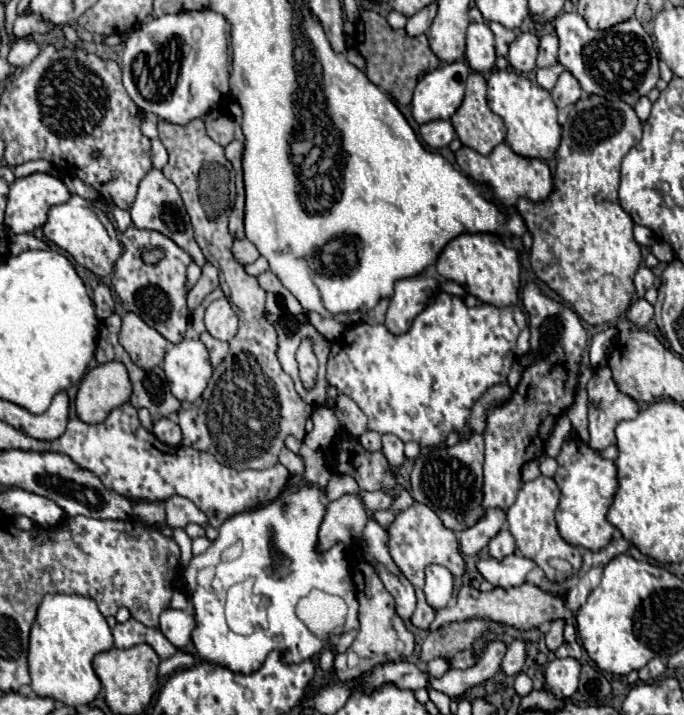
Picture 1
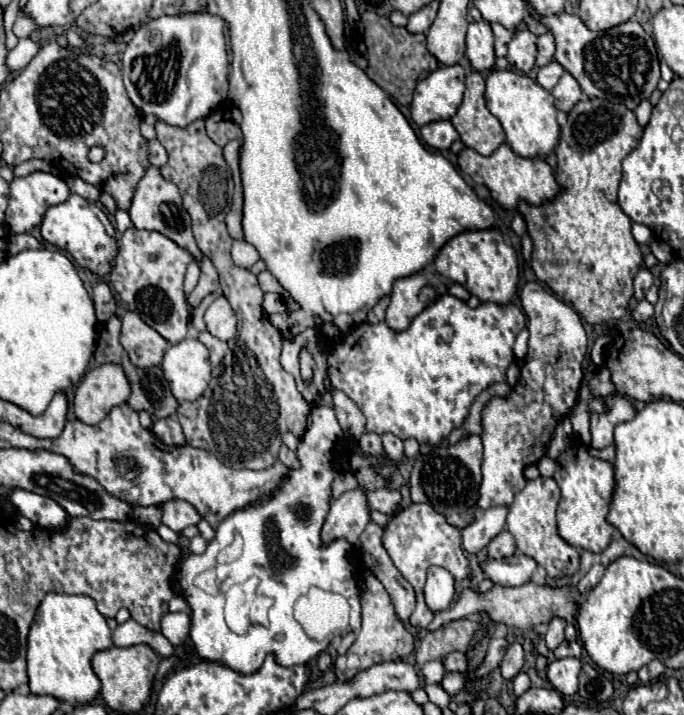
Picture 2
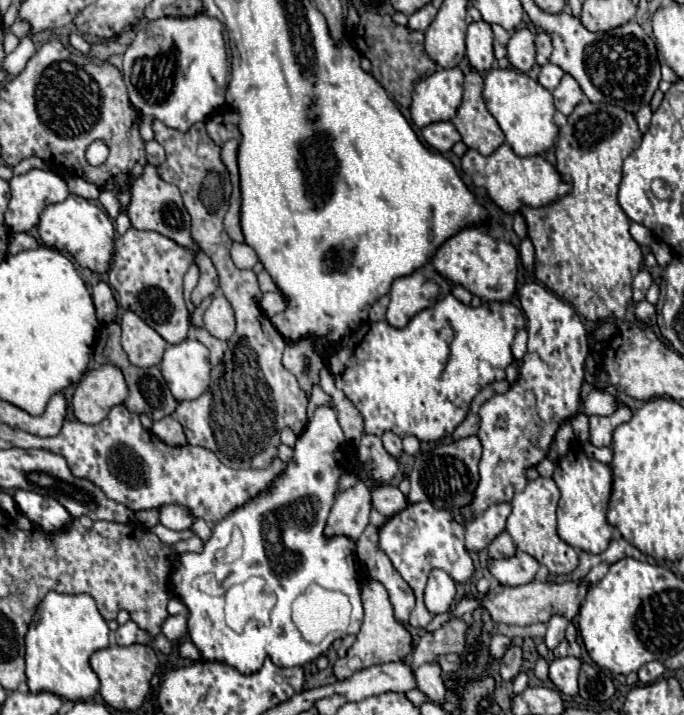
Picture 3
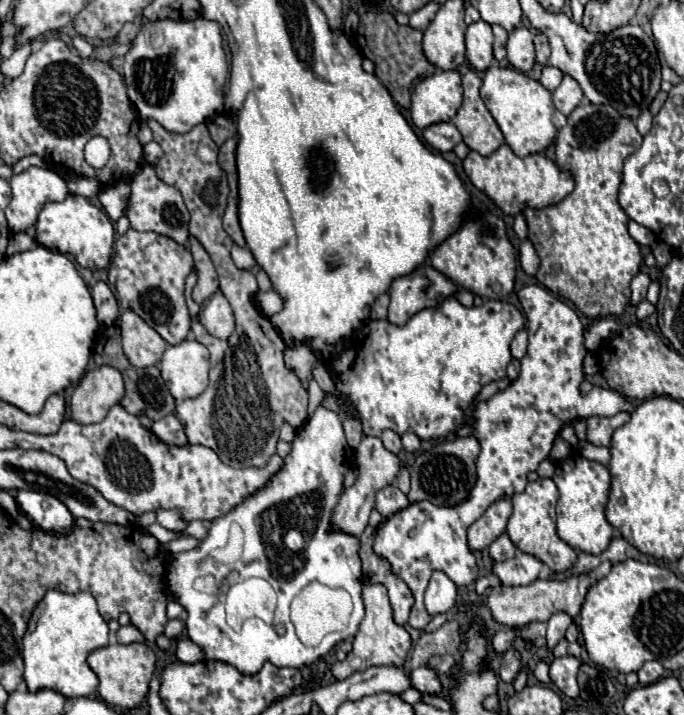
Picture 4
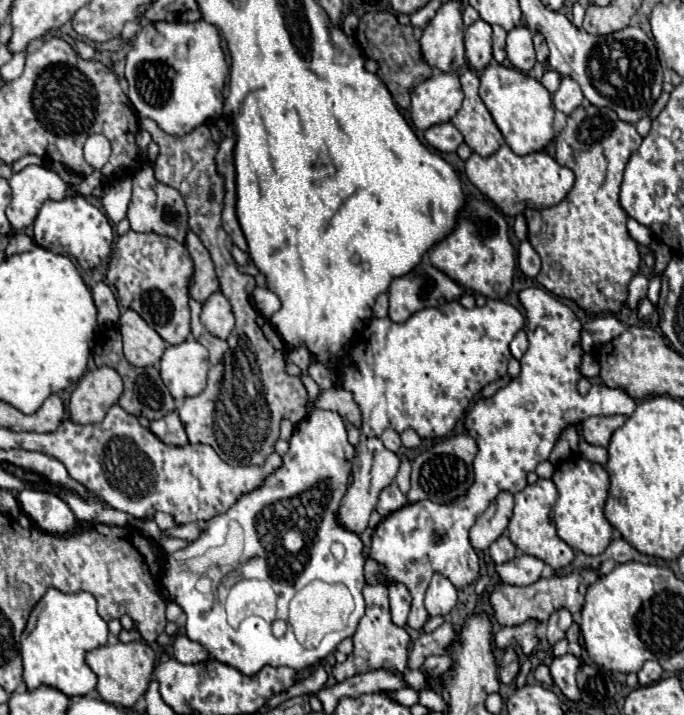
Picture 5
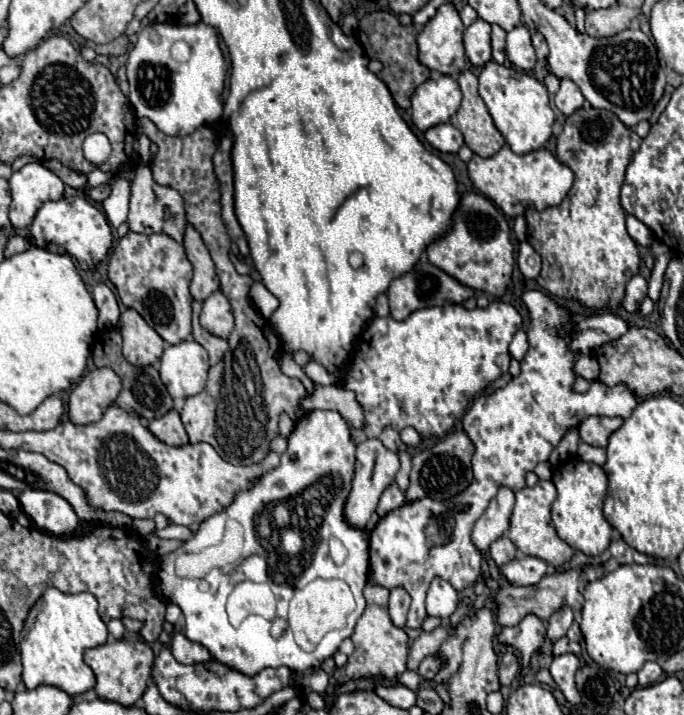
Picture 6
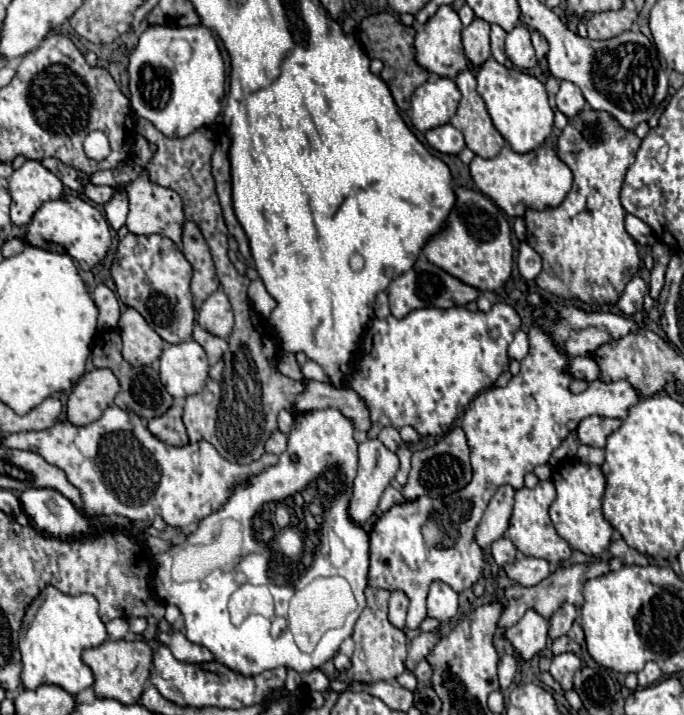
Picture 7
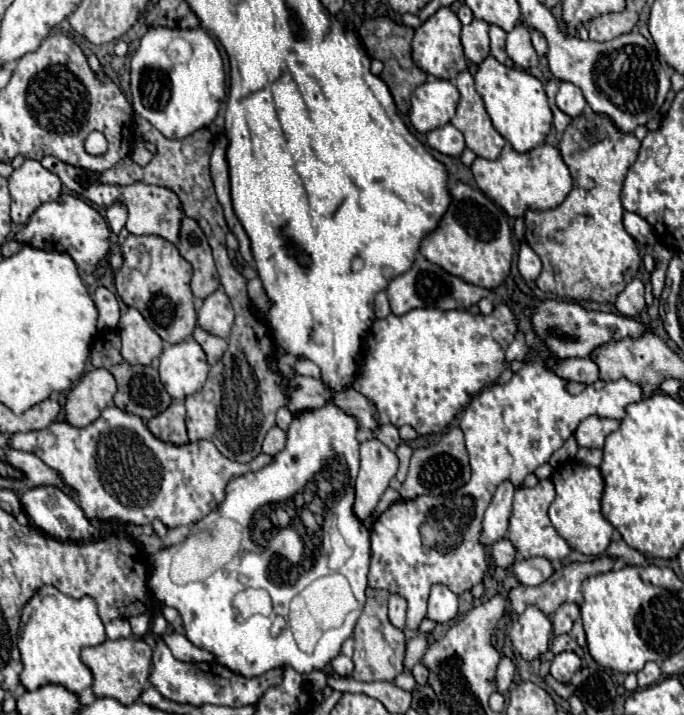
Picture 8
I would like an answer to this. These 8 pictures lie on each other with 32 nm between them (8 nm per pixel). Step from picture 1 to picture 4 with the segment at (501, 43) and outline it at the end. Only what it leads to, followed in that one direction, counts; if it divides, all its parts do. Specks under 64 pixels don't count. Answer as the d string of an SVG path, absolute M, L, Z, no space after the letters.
M494 24L492 30L494 30L494 58L496 58L496 60L502 60L502 58L506 58L508 32L506 32L502 26L498 26L498 24Z

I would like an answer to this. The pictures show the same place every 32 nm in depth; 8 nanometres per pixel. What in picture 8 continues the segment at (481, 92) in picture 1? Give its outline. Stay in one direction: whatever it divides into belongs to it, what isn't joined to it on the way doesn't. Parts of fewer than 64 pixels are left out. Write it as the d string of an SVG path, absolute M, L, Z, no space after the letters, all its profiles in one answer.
M468 70L460 72L454 84L460 90L460 102L450 124L454 124L464 134L466 146L476 156L494 160L496 156L500 156L506 140L492 126L492 120L484 108L484 102L474 88L472 74Z

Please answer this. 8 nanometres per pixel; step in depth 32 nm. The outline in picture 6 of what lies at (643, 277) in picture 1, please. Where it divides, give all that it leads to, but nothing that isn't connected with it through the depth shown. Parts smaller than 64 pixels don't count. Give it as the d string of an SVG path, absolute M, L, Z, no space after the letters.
M636 274L626 286L626 296L622 300L622 308L626 312L636 312L646 296L646 290L648 290L648 282L640 274Z

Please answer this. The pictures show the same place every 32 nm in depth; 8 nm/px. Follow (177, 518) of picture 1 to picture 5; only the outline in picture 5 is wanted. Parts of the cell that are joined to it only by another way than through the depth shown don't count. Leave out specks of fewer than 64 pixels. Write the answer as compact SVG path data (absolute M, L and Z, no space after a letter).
M156 512L154 520L156 520L156 524L158 524L162 530L168 530L168 528L176 528L176 526L178 526L178 522L174 520L174 516L172 516L172 514L166 514L166 512Z

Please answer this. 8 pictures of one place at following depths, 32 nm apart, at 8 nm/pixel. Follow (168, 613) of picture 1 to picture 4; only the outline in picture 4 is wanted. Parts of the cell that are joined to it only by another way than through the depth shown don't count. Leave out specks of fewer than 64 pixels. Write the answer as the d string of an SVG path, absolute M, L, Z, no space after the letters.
M174 618L174 620L168 620L166 628L164 628L164 634L170 638L170 640L176 640L180 638L184 632L184 622L180 618Z

